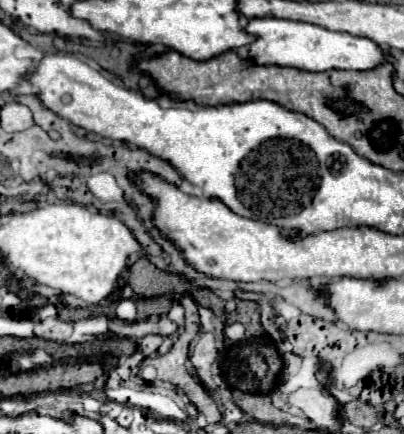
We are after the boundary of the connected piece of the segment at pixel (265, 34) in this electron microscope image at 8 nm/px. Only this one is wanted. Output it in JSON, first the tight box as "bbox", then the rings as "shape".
{"bbox":[245,18,383,72],"shape":[[[253,18],[245,26],[245,32],[253,34],[255,40],[249,46],[247,56],[253,56],[257,64],[281,64],[307,72],[325,72],[325,70],[365,70],[375,68],[383,62],[383,54],[375,42],[369,38],[351,36],[345,32],[331,32],[327,28],[295,22],[295,20],[279,20],[279,18]]]}

